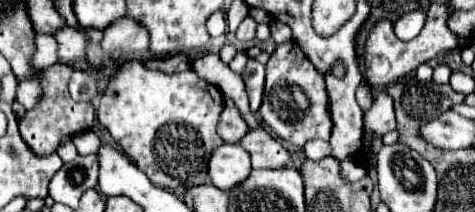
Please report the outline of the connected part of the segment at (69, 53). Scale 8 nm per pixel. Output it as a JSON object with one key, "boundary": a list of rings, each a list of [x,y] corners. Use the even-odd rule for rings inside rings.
{"boundary":[[[65,28],[53,32],[59,44],[59,60],[79,60],[85,58],[89,36],[83,28]]]}

